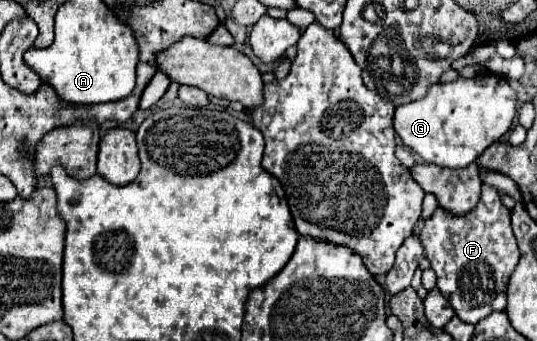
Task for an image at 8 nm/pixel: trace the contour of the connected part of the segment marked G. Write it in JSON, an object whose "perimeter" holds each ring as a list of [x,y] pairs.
{"perimeter":[[[477,75],[475,79],[459,77],[453,83],[437,83],[429,95],[399,105],[395,109],[395,133],[407,149],[417,153],[421,161],[441,167],[471,165],[491,143],[499,141],[515,117],[515,91],[507,79],[499,75]]]}

